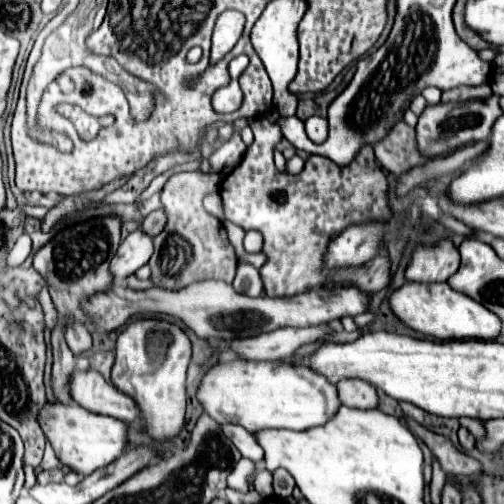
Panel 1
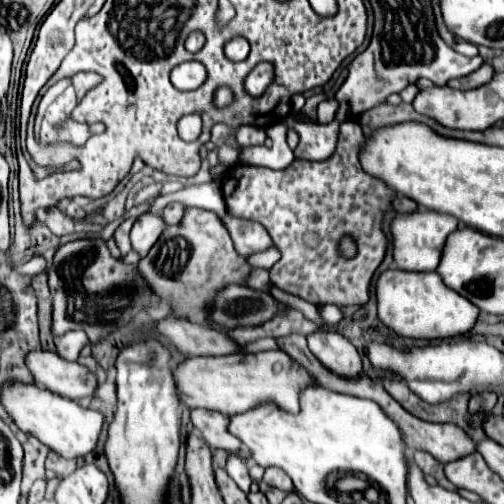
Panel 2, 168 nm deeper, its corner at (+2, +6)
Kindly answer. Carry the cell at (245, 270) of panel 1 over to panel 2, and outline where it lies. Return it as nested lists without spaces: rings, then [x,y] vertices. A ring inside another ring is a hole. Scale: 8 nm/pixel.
[[[256,268],[256,270],[252,272],[252,278],[250,278],[250,288],[268,292],[268,290],[270,290],[270,278],[268,278],[268,270],[264,270],[264,268]]]

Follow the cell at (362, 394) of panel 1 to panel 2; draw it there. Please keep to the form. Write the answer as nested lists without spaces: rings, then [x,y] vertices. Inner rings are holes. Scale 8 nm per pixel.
[[[316,330],[308,336],[310,352],[332,372],[356,378],[362,374],[362,358],[354,344],[338,332]]]

